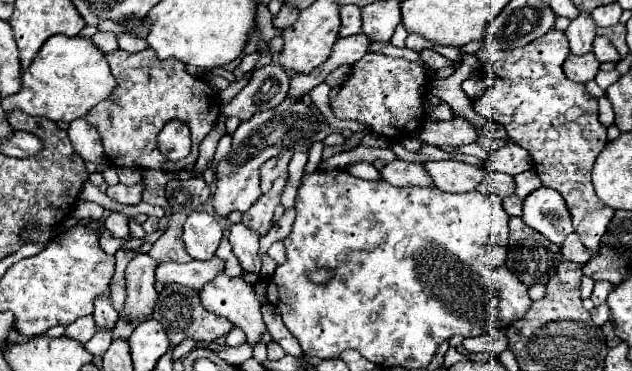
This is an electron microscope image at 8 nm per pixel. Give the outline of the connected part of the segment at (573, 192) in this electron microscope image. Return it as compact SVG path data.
M550 30L548 34L540 36L540 40L534 40L532 44L526 44L524 48L498 50L498 52L480 50L476 56L494 72L496 80L482 96L478 96L472 102L472 106L486 120L494 120L494 122L502 124L506 128L508 136L516 144L520 144L522 148L528 150L542 184L548 188L554 188L562 194L562 198L566 200L566 206L572 214L576 234L584 240L584 246L588 246L596 254L596 252L600 252L600 238L606 232L608 222L614 216L614 210L608 208L594 194L594 188L590 182L590 172L596 162L596 156L606 146L606 128L598 120L598 100L588 94L584 84L572 82L564 76L562 64L568 58L568 54L570 54L568 38L564 36L564 32L558 32L558 30Z

